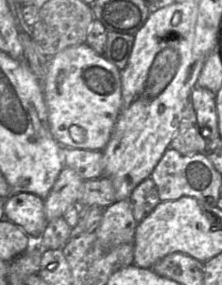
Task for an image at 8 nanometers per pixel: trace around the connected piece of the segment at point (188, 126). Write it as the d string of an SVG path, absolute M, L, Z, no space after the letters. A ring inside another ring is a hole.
M192 103L185 106L179 126L170 147L183 155L204 153L206 140L200 133L197 117Z

